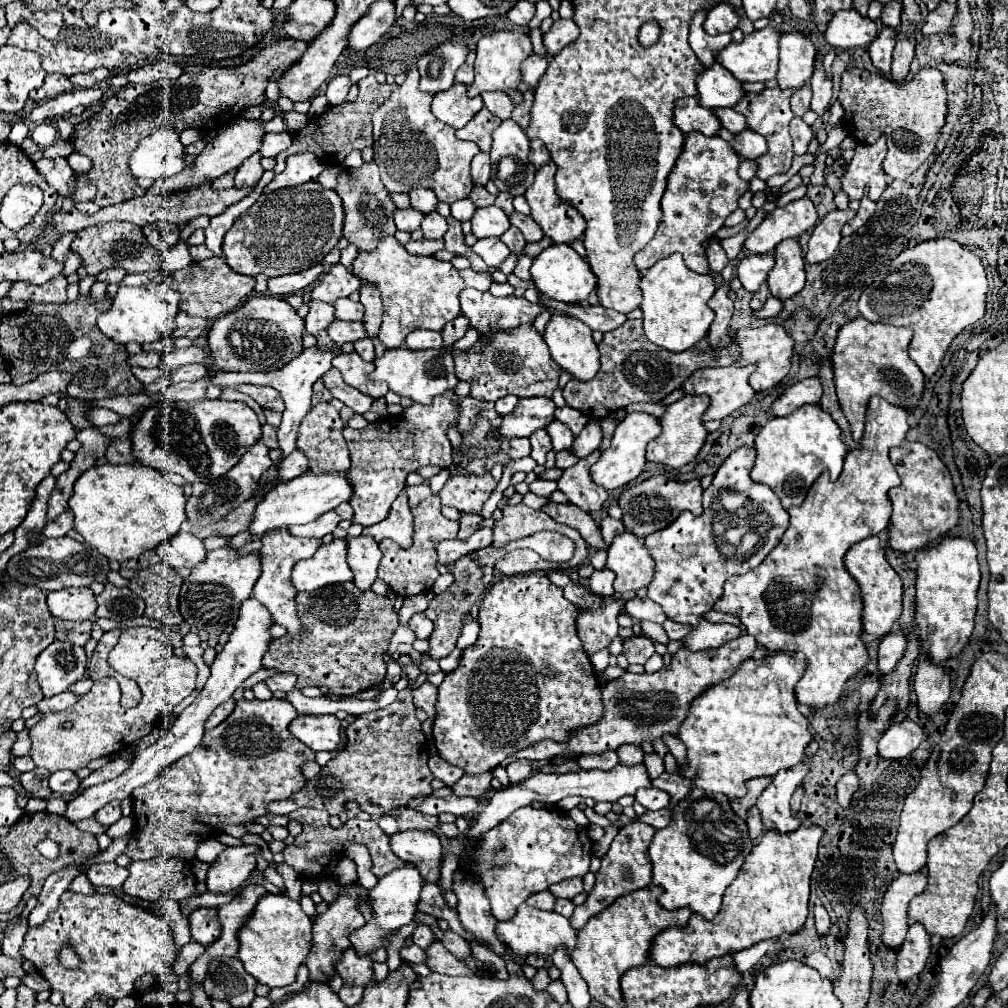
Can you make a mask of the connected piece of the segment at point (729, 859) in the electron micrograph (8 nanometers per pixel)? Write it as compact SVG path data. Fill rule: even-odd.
M692 787L690 793L682 801L678 801L676 807L672 809L670 827L658 829L648 849L650 859L652 859L652 883L664 889L664 893L658 897L658 903L664 909L690 907L694 913L700 913L704 919L714 919L714 915L718 913L722 905L722 895L726 887L738 875L752 847L754 843L748 835L746 821L734 813L730 799L726 795L706 795L702 789Z

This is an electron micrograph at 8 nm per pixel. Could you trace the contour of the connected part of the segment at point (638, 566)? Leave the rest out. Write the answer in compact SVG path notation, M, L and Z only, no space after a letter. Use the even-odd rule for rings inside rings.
M630 531L614 537L608 547L606 567L616 573L616 593L628 593L638 591L640 587L648 587L654 577L654 561L646 545Z

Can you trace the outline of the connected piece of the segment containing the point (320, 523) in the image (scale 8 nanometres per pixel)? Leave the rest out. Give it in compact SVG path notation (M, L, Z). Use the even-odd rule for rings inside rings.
M330 511L326 515L320 515L318 519L304 523L304 525L294 525L290 527L290 533L296 537L318 537L322 539L324 535L332 533L340 523L340 515L336 511Z

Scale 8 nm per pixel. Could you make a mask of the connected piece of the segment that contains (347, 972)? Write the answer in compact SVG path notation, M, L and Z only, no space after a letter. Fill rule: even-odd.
M354 947L342 951L342 959L338 961L338 975L344 983L350 985L368 985L372 983L372 959L368 955L356 955Z

